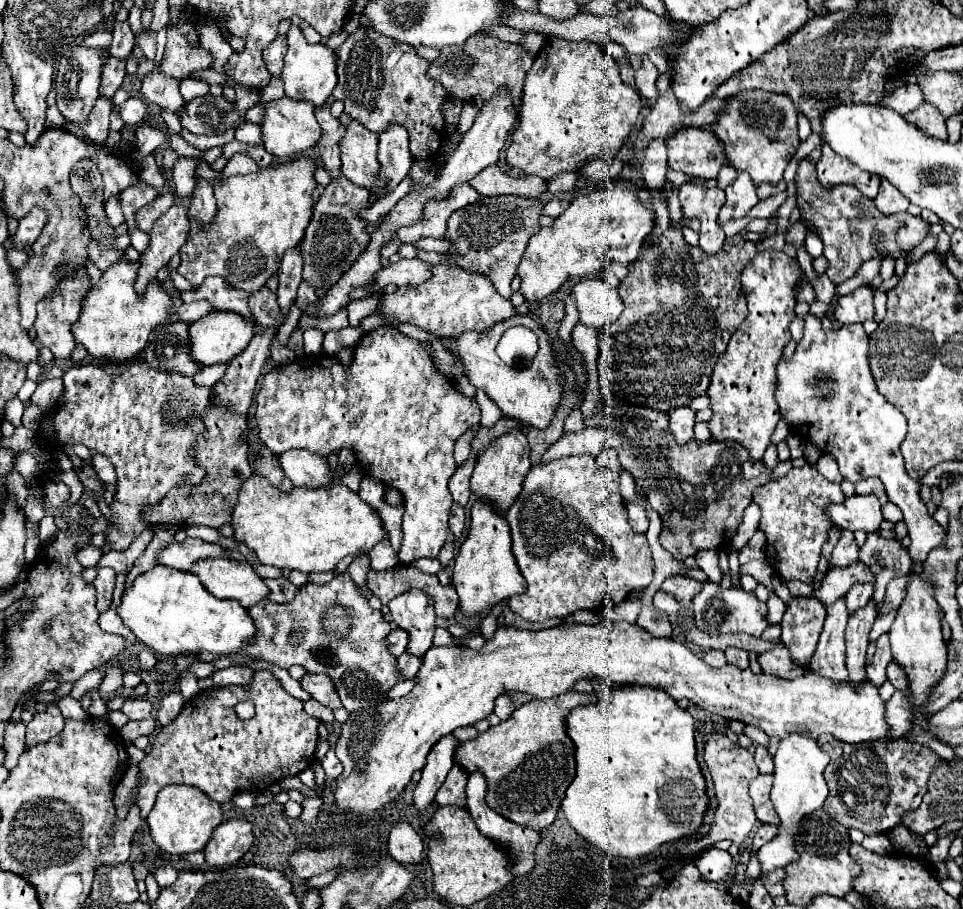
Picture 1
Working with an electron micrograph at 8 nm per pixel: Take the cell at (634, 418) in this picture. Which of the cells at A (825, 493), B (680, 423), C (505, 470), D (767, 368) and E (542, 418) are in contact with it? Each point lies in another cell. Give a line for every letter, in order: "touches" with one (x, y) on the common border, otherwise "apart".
A: touches (758, 487)
B: touches (672, 433)
C: apart
D: touches (735, 441)
E: apart

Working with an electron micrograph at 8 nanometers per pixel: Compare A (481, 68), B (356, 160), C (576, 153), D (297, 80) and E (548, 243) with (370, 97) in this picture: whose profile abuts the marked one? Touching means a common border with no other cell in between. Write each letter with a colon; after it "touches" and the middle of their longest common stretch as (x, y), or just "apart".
A: touches (436, 80)
B: touches (364, 126)
C: apart
D: touches (335, 73)
E: apart

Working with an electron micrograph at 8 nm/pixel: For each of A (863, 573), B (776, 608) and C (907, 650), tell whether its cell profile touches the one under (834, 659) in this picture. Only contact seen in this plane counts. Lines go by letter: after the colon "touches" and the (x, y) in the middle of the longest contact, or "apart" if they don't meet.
A: touches (835, 600)
B: apart
C: apart

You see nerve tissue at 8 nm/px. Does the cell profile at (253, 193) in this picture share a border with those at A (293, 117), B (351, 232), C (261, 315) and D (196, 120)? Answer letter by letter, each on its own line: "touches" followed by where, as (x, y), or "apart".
A: touches (288, 159)
B: touches (307, 224)
C: touches (258, 289)
D: apart

